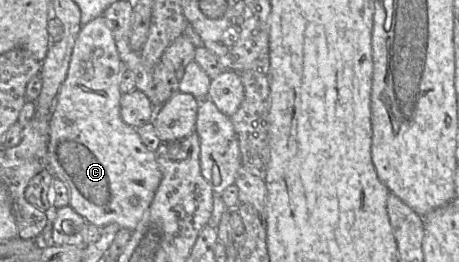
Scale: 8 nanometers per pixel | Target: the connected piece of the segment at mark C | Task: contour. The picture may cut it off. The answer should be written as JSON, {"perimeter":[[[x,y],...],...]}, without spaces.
{"perimeter":[[[100,16],[83,25],[72,51],[66,78],[49,117],[47,156],[48,169],[68,186],[69,206],[79,215],[99,228],[118,224],[121,228],[133,231],[153,201],[162,180],[162,172],[155,152],[144,145],[137,129],[127,125],[121,118],[123,93],[120,90],[120,78],[124,68],[107,20]]]}

